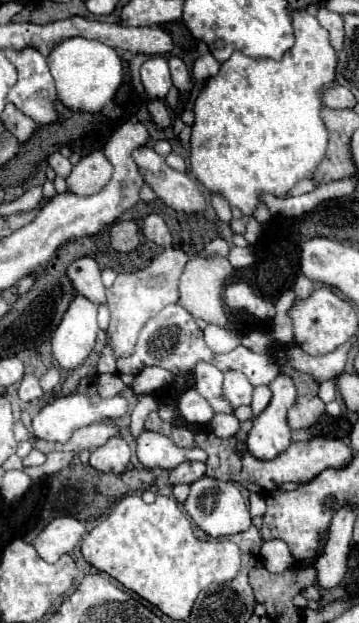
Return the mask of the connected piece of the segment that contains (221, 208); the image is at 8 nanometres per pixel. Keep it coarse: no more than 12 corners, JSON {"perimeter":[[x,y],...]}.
{"perimeter":[[221,195],[211,197],[217,217],[231,221],[231,207]]}

